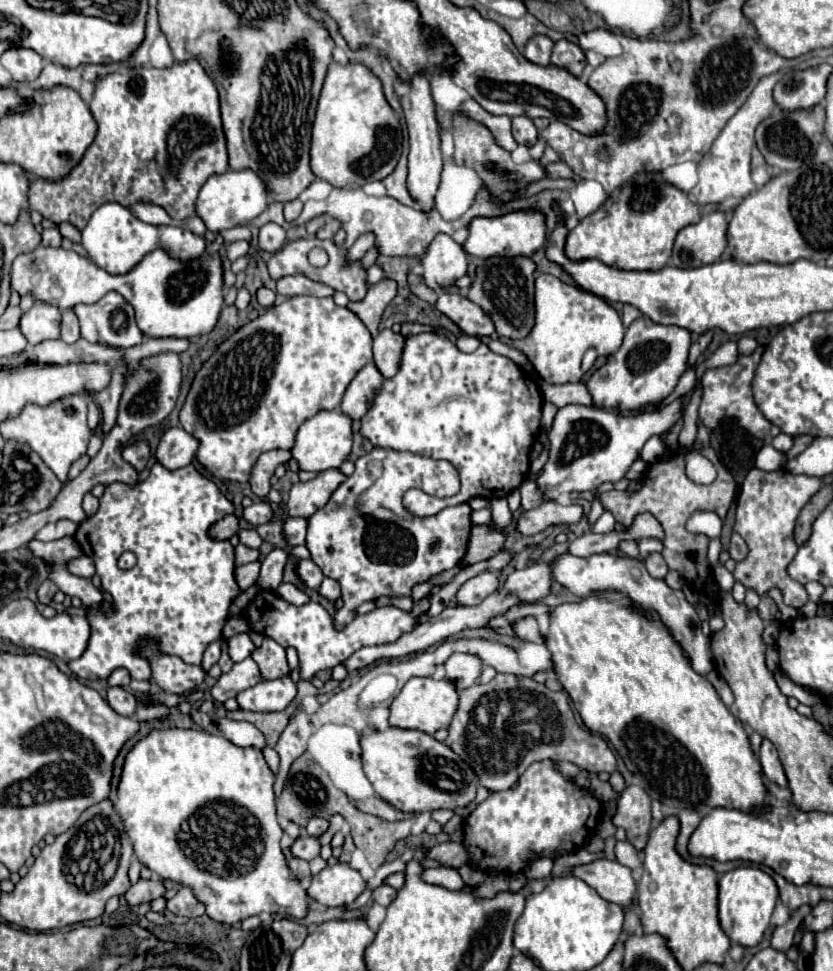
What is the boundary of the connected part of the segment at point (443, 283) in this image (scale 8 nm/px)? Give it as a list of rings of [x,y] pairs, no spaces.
[[[440,233],[434,237],[432,245],[428,245],[422,257],[422,267],[426,285],[440,291],[442,287],[452,287],[456,279],[466,275],[468,261],[462,245],[458,245],[450,235]]]

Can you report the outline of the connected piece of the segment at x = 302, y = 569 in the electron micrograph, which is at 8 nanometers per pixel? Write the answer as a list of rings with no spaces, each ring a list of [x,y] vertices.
[[[298,561],[298,575],[302,577],[302,581],[308,585],[308,587],[312,587],[312,589],[318,589],[320,587],[320,583],[322,583],[322,579],[324,579],[324,575],[322,575],[322,571],[320,571],[320,567],[314,563],[314,561]]]

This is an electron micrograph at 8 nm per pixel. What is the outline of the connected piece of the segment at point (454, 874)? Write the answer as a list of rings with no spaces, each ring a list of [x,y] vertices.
[[[450,867],[446,871],[426,871],[426,883],[430,885],[438,885],[450,891],[462,891],[466,885],[458,873],[458,869]]]

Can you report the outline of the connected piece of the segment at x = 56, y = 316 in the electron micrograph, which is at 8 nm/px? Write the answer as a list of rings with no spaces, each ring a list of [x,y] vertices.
[[[36,301],[20,319],[20,331],[30,345],[60,337],[60,309],[56,305]]]

